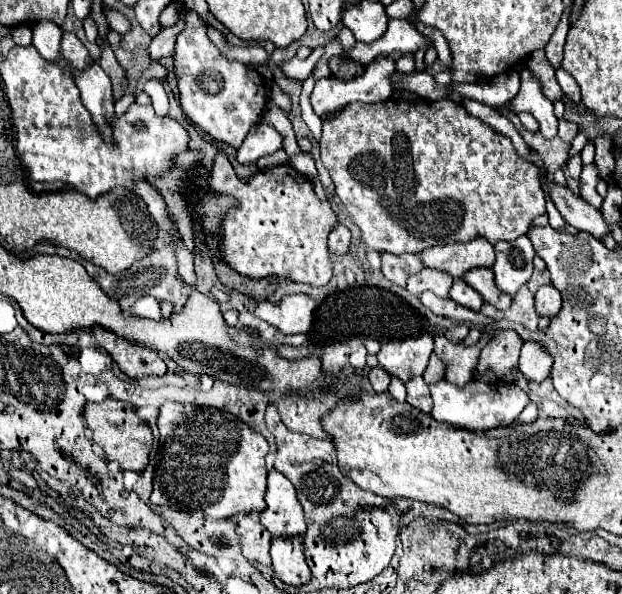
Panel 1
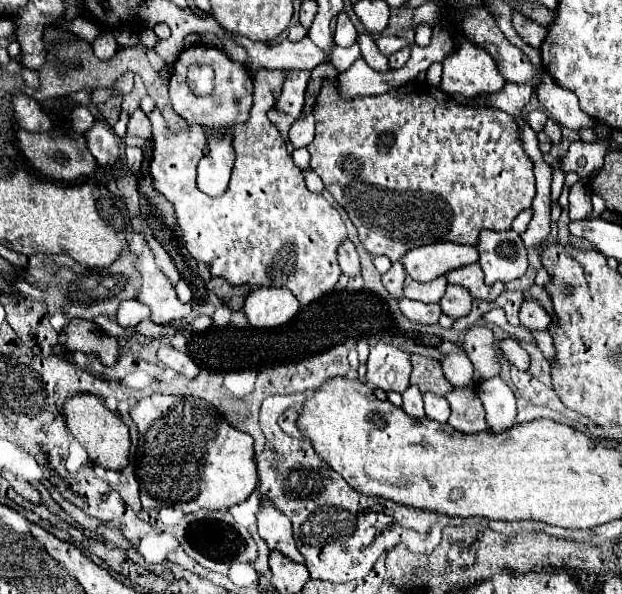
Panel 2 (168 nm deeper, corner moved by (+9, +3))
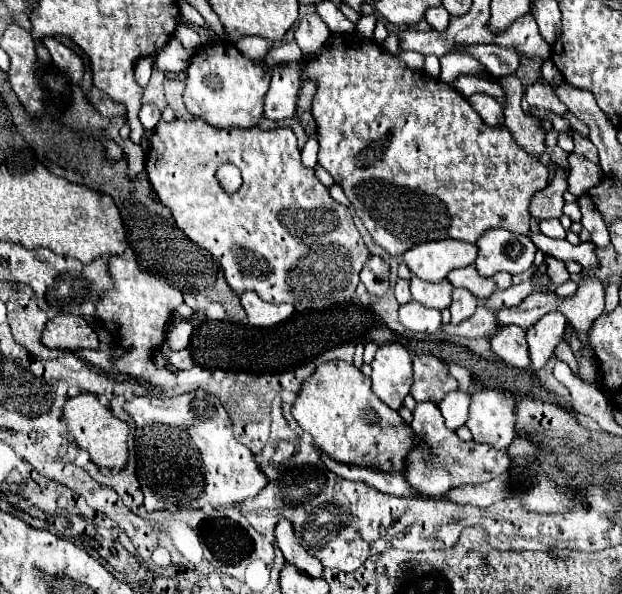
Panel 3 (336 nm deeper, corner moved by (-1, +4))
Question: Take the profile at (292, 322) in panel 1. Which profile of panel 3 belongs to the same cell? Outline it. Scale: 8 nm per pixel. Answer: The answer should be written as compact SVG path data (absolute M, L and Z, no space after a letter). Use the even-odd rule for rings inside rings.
M244 292L240 296L240 302L242 302L242 306L244 306L246 314L248 314L250 326L258 326L258 328L276 326L276 324L284 322L286 318L290 318L290 314L294 312L294 306L264 302L254 292Z

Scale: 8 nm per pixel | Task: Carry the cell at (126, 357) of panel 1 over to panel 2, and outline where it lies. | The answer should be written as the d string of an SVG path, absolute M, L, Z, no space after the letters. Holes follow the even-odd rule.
M70 319L62 333L66 337L64 347L68 351L78 349L82 353L92 353L92 355L96 355L100 359L102 365L114 365L118 355L120 355L120 347L116 343L118 339L108 337L92 321Z

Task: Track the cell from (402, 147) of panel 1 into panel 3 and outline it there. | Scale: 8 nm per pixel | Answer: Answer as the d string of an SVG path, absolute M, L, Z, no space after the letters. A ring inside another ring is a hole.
M358 32L334 34L328 40L328 44L320 50L320 54L314 54L312 58L308 58L308 64L302 70L302 78L318 82L318 90L316 90L316 96L312 102L312 114L316 118L316 126L318 126L316 132L318 132L318 144L320 144L318 164L326 172L330 172L330 176L334 178L336 184L340 184L344 188L352 210L362 220L366 230L372 234L372 240L380 248L384 248L388 254L398 258L416 244L430 242L430 240L444 240L444 238L454 238L454 240L464 240L464 242L476 244L476 240L490 228L504 228L514 234L530 232L528 230L528 224L530 224L528 206L530 206L532 196L548 186L548 174L550 174L548 166L542 164L540 158L534 158L534 154L526 154L526 150L522 150L522 146L518 146L514 142L514 134L510 134L510 130L506 130L504 124L502 126L486 126L486 122L482 122L482 118L478 118L478 114L472 110L468 100L460 92L456 92L450 84L444 84L438 78L430 78L426 72L408 70L400 60L396 60L392 54L388 54L382 46L360 36Z

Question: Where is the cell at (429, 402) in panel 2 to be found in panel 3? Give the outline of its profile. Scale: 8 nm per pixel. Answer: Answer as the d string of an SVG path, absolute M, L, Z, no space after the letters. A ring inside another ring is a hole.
M450 392L438 404L448 430L456 432L456 428L460 428L466 422L466 418L468 418L468 406L470 406L470 394L468 392Z

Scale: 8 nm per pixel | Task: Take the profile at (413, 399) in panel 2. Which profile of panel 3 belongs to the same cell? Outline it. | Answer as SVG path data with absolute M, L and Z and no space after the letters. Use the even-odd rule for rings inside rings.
M418 402L412 414L414 420L410 426L418 446L410 452L410 464L404 470L404 478L412 484L414 490L428 496L438 496L460 484L482 484L494 480L510 468L510 456L506 450L496 450L478 442L462 442L454 432L450 432L444 426L444 418L436 404Z

